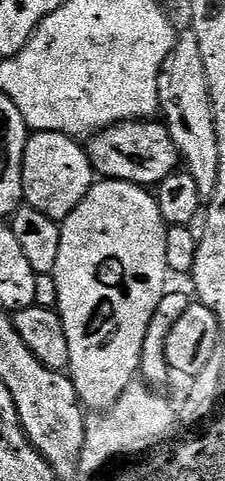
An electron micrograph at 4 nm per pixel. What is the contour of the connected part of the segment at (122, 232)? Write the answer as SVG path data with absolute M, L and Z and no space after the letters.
M101 179L93 183L84 201L72 211L60 224L60 245L58 246L58 262L51 276L58 282L58 302L56 308L62 318L62 326L66 330L66 338L70 346L67 375L71 376L76 393L80 395L81 405L88 410L107 410L118 402L118 398L137 379L136 371L142 368L142 350L146 342L146 330L150 326L150 318L154 318L154 310L158 310L158 302L162 302L165 292L169 291L170 273L166 262L166 238L169 225L164 223L158 210L155 195L147 187L121 180Z

